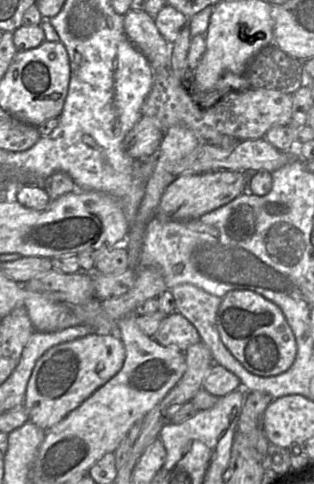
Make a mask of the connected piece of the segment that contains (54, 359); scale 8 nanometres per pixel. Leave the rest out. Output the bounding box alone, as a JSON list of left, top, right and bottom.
[23,333,125,430]

